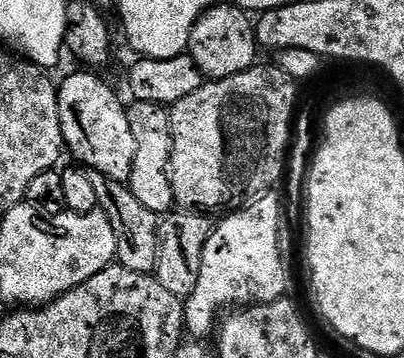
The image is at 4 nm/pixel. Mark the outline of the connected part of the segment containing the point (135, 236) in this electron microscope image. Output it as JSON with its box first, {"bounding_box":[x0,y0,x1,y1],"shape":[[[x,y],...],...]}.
{"bounding_box":[87,170,160,274],"shape":[[[87,170],[89,181],[93,183],[93,189],[97,191],[99,209],[113,224],[113,236],[117,240],[115,257],[118,265],[129,268],[138,274],[151,274],[155,270],[155,261],[159,258],[159,224],[160,219],[137,196],[133,196],[130,185],[109,180],[101,172]]]}

